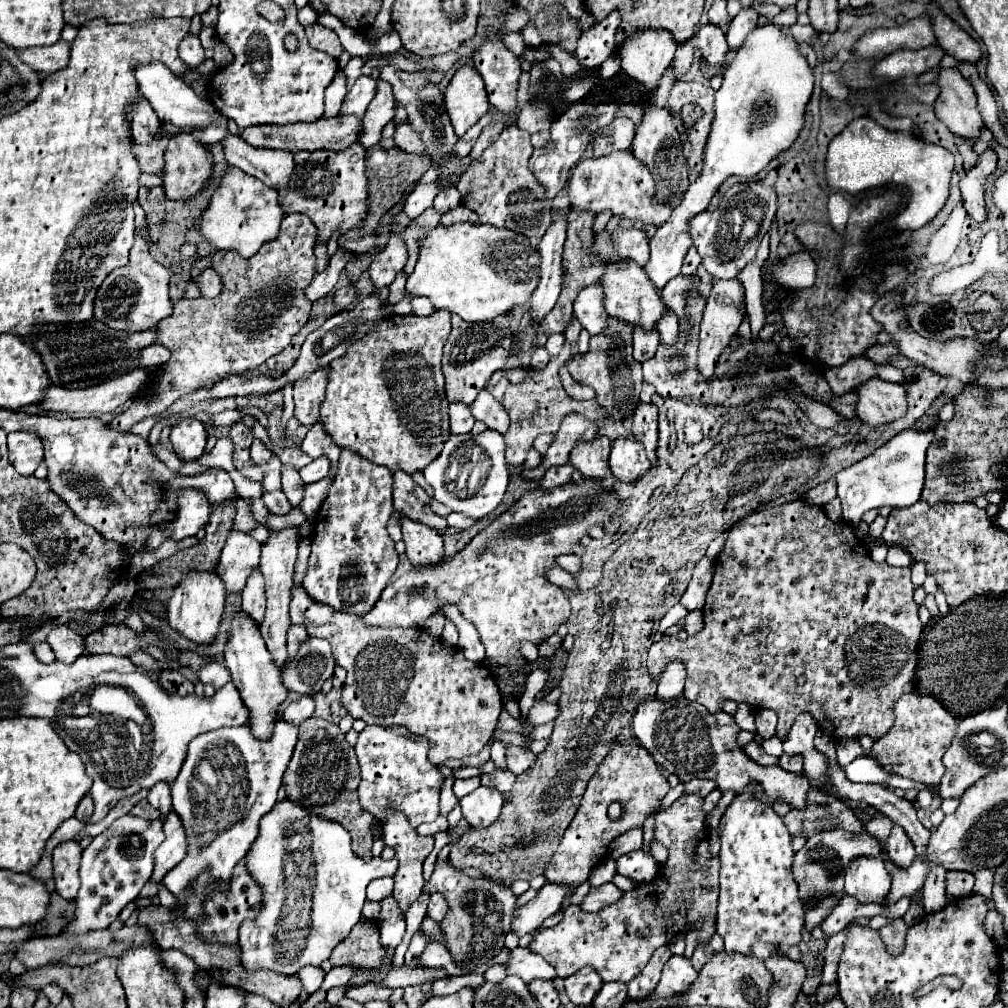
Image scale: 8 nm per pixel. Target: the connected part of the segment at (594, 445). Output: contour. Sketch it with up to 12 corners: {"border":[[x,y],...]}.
{"border":[[608,437],[578,441],[570,463],[584,477],[610,477]]}

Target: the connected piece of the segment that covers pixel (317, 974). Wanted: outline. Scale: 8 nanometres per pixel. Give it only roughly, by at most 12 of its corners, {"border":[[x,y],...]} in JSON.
{"border":[[302,967],[300,977],[304,991],[312,995],[320,989],[322,967]]}

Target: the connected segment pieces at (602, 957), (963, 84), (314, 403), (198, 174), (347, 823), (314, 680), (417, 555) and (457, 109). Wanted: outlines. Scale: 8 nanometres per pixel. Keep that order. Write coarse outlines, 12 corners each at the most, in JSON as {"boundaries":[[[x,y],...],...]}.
{"boundaries":[[[702,797],[654,817],[658,879],[570,905],[528,949],[568,977],[628,983],[678,931],[716,931]],[[938,67],[938,117],[976,141],[984,121],[976,93],[956,67]],[[330,365],[294,383],[294,417],[306,427],[320,419],[318,409]],[[176,133],[164,151],[164,191],[198,193],[212,155],[192,133]],[[302,721],[284,791],[340,823],[372,859],[374,815],[358,805],[360,769],[338,725]],[[308,639],[282,667],[282,685],[316,693],[334,673],[326,639]],[[400,513],[406,557],[416,565],[444,559],[436,529]],[[462,65],[444,91],[458,137],[490,109],[482,75]]]}

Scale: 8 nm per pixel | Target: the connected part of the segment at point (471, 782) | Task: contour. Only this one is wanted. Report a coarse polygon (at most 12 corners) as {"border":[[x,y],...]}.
{"border":[[480,777],[456,779],[454,795],[460,799],[480,785]]}

